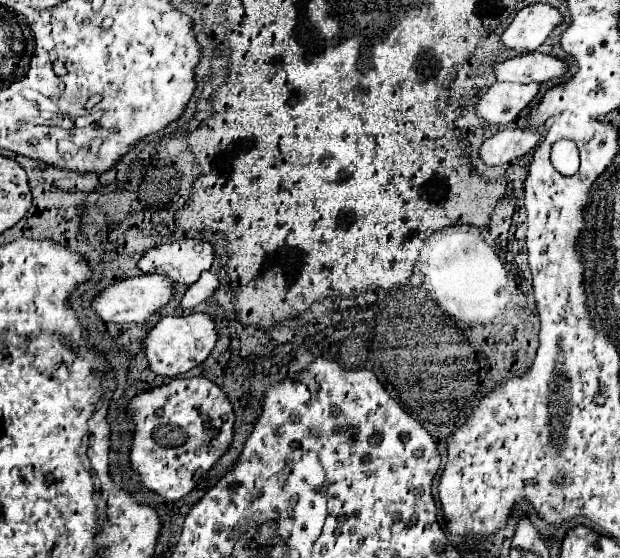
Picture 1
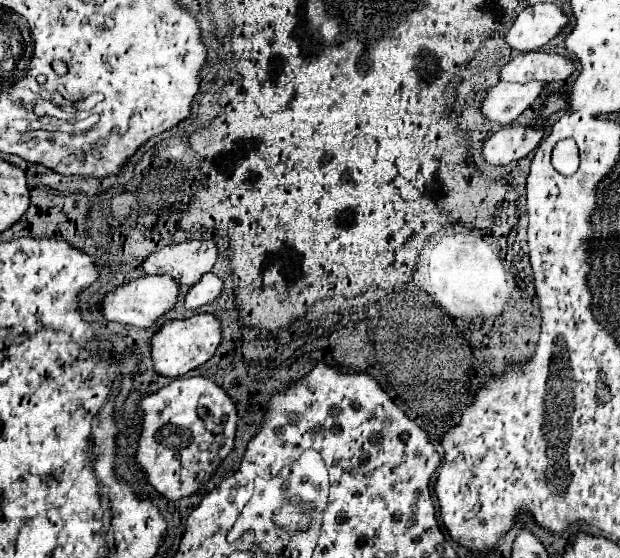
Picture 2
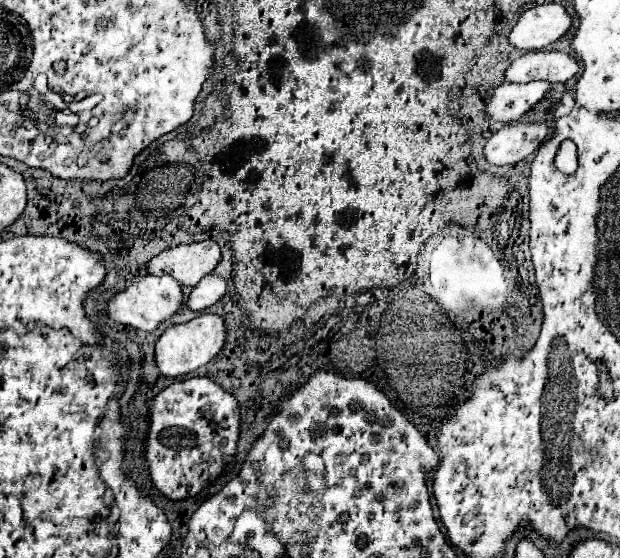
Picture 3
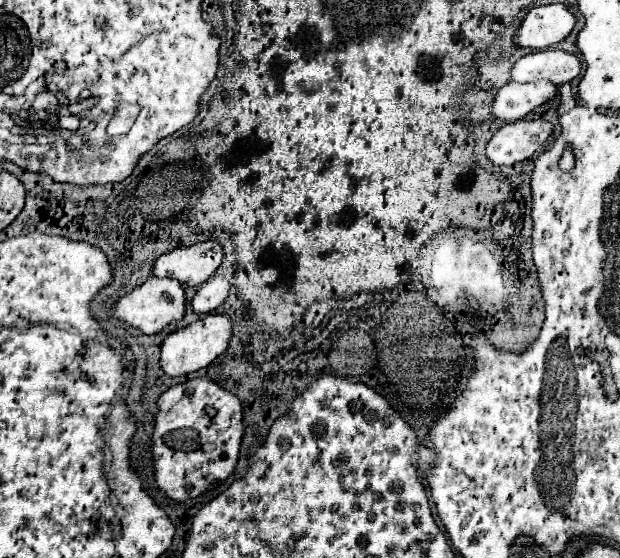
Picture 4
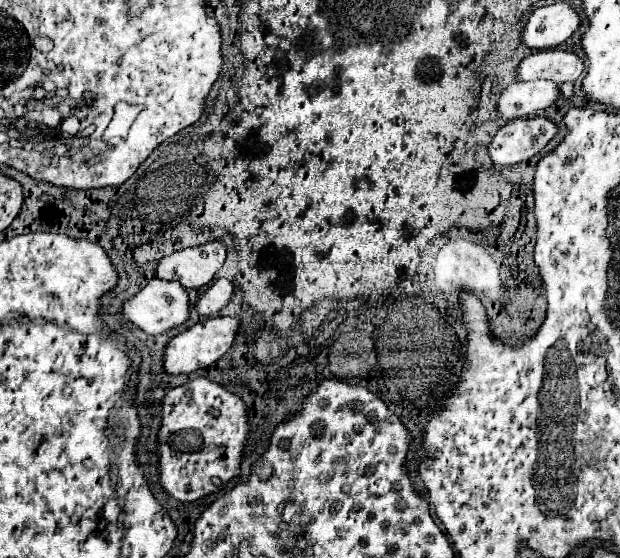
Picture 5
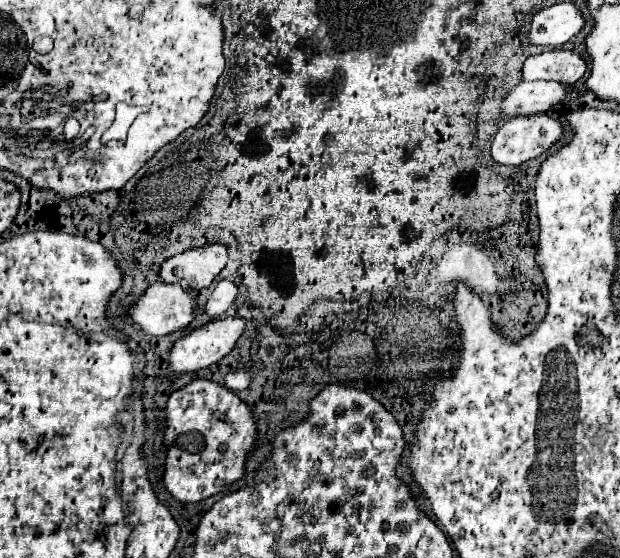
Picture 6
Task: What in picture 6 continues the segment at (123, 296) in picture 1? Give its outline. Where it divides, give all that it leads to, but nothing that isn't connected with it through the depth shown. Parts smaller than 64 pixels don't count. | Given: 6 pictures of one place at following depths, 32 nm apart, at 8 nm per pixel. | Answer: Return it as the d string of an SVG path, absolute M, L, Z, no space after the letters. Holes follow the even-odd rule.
M154 282L144 294L128 308L130 318L152 336L164 336L182 330L192 322L194 300L180 284Z

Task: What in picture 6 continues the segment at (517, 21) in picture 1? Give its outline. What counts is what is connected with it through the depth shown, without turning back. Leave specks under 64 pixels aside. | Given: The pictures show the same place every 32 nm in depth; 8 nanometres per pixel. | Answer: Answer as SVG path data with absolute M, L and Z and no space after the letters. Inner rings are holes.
M560 2L548 6L532 16L528 30L528 44L556 48L572 40L582 26L584 18L574 4Z

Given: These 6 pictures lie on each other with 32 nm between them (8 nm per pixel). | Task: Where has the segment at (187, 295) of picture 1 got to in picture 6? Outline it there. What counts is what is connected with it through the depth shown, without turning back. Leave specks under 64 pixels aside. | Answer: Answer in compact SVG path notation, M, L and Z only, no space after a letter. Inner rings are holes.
M220 280L212 294L208 296L206 304L202 306L202 312L208 314L210 318L218 318L236 300L236 296L238 296L236 284L232 284L230 280Z

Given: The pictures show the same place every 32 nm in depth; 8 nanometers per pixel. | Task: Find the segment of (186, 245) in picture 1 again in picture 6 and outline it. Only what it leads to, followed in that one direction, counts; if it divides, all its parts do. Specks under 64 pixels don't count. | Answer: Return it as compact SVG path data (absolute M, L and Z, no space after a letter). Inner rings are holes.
M208 244L166 258L160 266L164 282L178 282L184 290L202 290L226 266L226 246Z

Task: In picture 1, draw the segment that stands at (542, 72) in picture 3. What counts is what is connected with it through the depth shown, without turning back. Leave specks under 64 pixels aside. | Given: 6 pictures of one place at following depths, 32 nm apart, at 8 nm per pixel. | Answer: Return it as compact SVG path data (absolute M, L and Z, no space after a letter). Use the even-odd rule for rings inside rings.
M530 52L530 54L518 54L514 58L498 62L494 66L494 76L496 76L496 82L528 84L528 82L546 82L552 78L560 78L564 70L566 66L562 60L540 52Z

